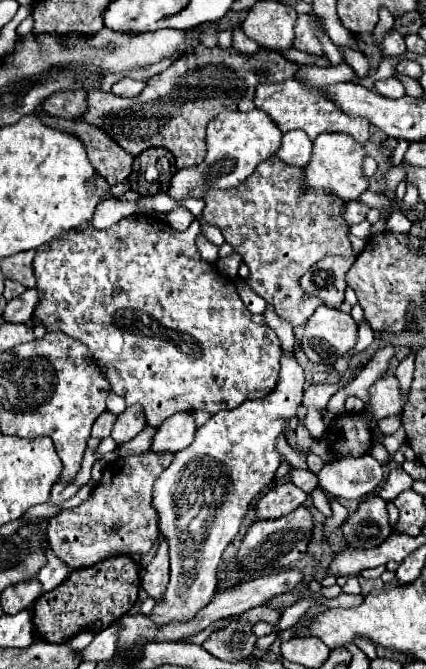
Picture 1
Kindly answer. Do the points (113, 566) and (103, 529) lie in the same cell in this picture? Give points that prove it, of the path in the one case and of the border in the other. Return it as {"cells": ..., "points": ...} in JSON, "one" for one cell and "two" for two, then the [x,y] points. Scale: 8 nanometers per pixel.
{"cells":"two","points":[[74,569],[91,567],[108,557],[116,555],[130,555],[130,557],[138,559]]}

